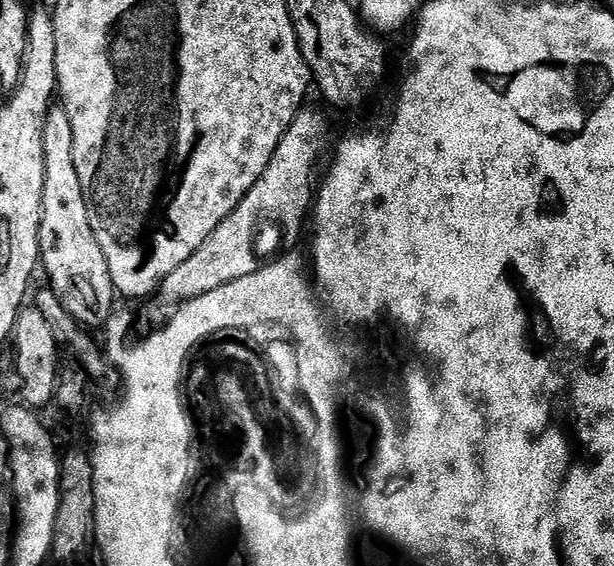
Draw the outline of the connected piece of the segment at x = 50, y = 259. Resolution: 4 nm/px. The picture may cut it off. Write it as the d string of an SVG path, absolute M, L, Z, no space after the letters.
M52 107L45 128L45 190L43 221L39 235L42 271L47 271L49 287L56 292L65 310L80 325L106 325L112 315L117 293L105 262L105 250L93 234L93 226L83 193L84 184L73 160L73 122L63 107Z

